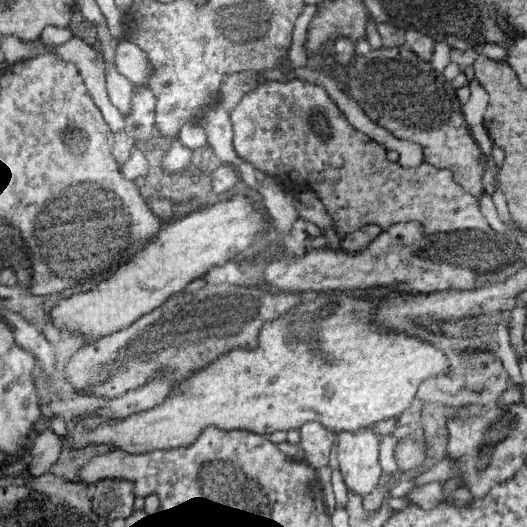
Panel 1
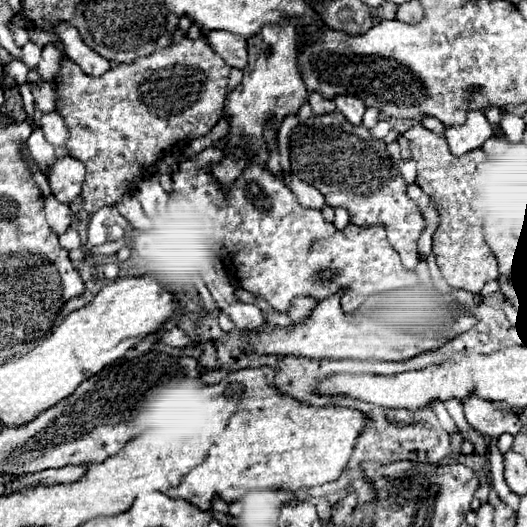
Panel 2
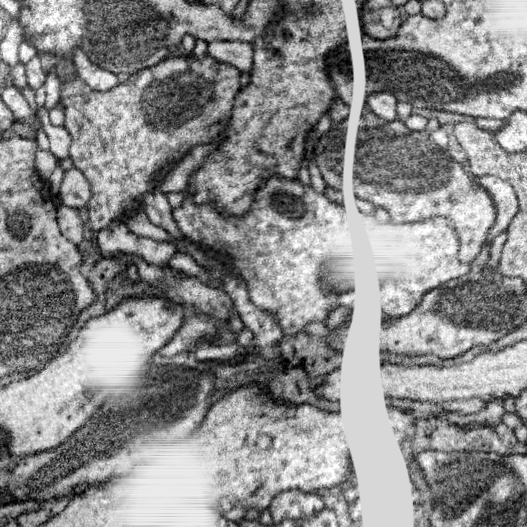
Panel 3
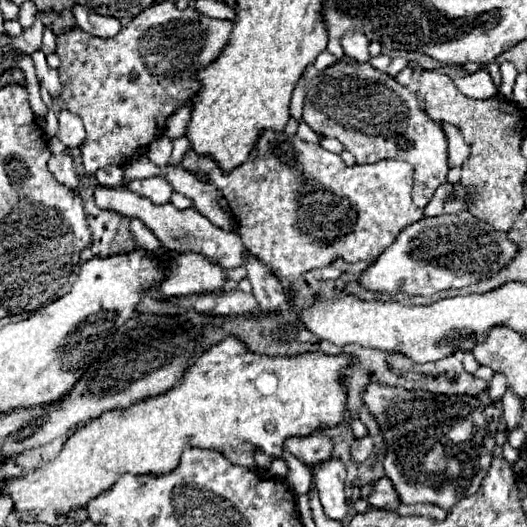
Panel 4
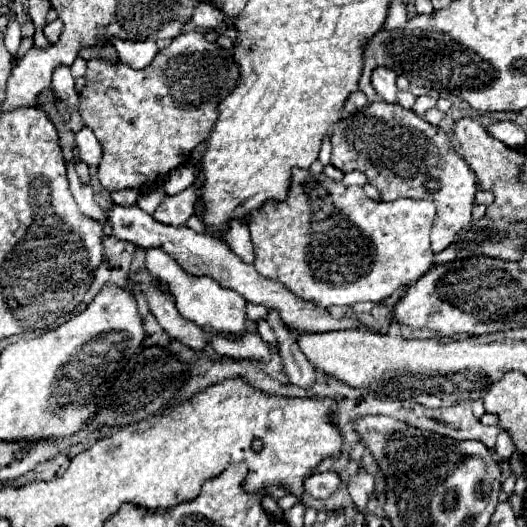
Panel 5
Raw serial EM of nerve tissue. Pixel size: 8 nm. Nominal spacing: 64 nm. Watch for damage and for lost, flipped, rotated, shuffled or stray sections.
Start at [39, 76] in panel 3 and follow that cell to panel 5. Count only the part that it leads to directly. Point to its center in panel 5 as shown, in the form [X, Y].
[53, 31]

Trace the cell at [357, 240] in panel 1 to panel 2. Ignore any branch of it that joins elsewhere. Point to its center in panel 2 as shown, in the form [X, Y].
[301, 309]

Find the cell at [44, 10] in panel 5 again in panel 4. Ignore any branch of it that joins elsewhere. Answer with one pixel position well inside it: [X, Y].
[9, 10]

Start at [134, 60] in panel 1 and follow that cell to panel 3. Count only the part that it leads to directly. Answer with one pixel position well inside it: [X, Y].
[60, 141]

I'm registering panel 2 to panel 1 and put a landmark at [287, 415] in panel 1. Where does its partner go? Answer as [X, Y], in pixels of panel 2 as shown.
[224, 481]

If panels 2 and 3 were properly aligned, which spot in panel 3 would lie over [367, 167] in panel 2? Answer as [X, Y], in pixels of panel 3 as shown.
[409, 162]

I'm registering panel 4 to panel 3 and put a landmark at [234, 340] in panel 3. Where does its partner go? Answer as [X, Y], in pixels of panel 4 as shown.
[231, 282]

